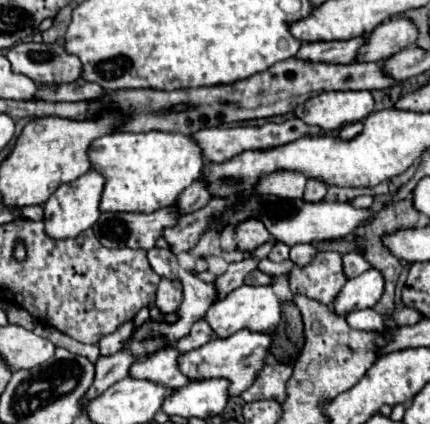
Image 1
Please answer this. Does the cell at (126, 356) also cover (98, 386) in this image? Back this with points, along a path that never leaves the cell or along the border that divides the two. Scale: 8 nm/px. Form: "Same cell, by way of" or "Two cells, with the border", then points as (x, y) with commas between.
Same cell, by way of (124, 364)

